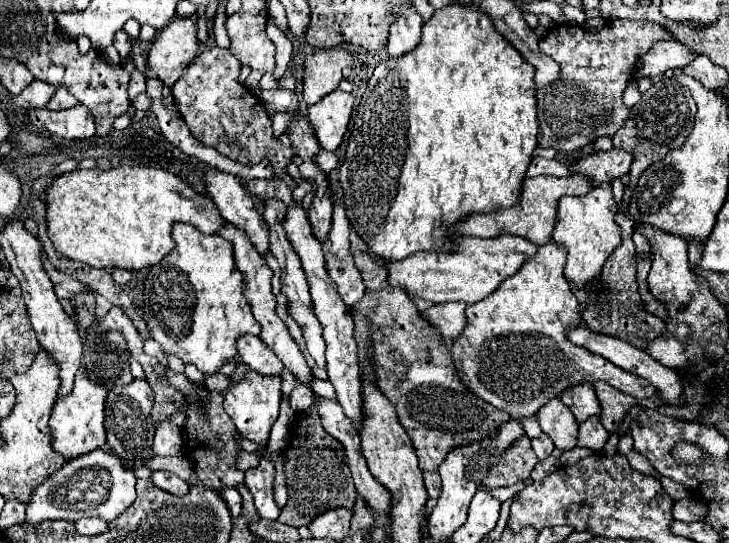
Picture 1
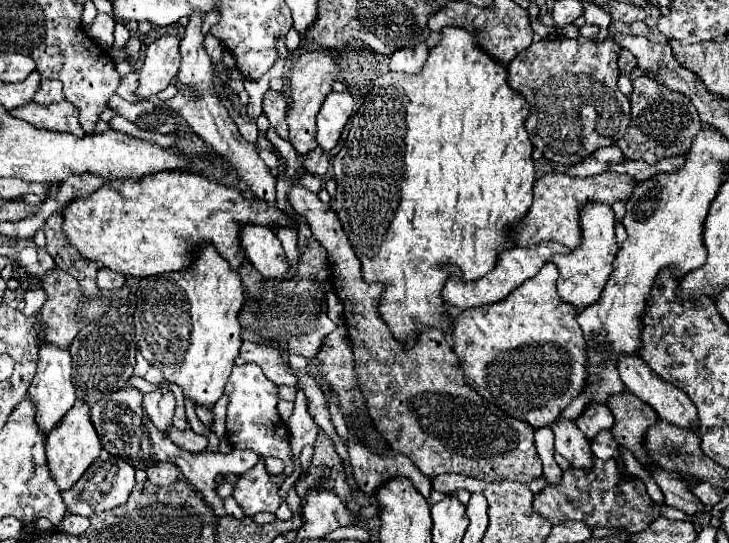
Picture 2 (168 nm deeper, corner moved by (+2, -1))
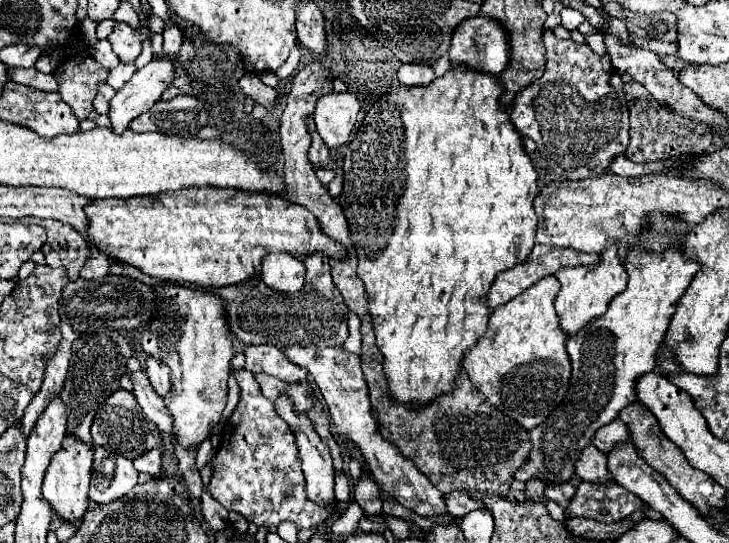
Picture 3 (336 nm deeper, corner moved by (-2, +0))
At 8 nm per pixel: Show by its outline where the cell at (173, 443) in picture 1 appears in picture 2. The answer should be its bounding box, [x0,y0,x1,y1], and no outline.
[143,382,175,436]

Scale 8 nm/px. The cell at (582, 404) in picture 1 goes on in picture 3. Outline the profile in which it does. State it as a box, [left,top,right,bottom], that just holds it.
[593,419,631,455]

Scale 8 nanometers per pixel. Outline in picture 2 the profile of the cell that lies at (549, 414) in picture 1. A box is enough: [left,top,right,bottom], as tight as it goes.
[549,418,593,468]

